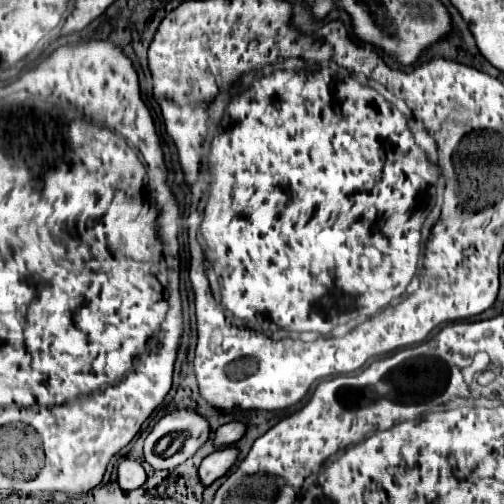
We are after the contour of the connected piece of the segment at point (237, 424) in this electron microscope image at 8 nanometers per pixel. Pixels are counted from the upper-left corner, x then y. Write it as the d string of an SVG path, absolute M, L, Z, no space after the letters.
M231 421L231 423L225 423L221 425L215 433L213 433L213 441L217 447L227 447L227 445L233 445L237 443L247 431L247 425L241 423L241 421Z

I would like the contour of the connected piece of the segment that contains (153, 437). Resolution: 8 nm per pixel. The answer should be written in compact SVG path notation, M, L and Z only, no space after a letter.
M177 409L167 413L145 439L145 461L155 469L173 469L185 463L209 439L209 421L197 409Z

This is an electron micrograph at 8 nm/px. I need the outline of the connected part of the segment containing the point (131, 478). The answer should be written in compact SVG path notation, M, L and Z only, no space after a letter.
M125 459L119 463L119 485L123 491L141 487L145 483L145 479L147 479L147 475L145 475L145 469L141 467L141 463L131 461L131 459Z

